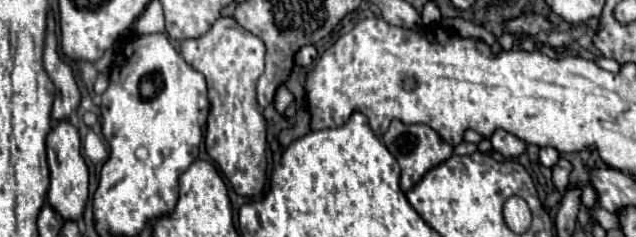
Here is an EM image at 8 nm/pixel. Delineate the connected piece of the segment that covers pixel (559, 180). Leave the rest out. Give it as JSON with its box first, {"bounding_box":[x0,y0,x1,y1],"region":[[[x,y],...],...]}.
{"bounding_box":[551,159,571,191],"region":[[[559,159],[557,165],[553,167],[553,177],[551,177],[555,189],[559,189],[559,191],[567,189],[567,177],[569,177],[569,173],[571,173],[571,163],[565,161],[565,159]]]}

